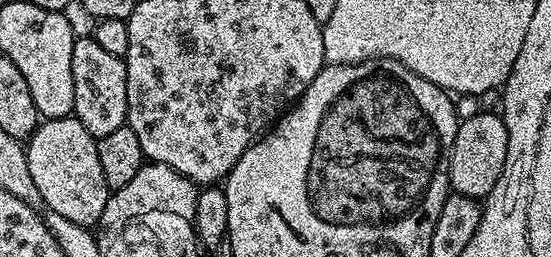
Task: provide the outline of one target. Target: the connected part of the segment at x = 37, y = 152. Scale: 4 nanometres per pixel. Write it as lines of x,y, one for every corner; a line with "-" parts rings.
74,115
52,117
44,120
26,138
25,148
29,175
33,175
33,187
37,187
43,205
50,212
61,215
61,219
69,219
69,223
98,226
112,190
108,189
105,174
101,172
97,138
81,127

